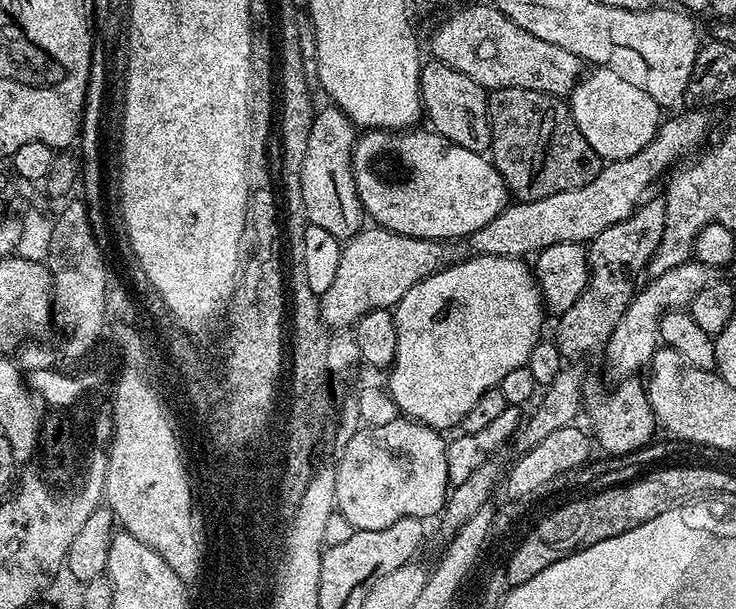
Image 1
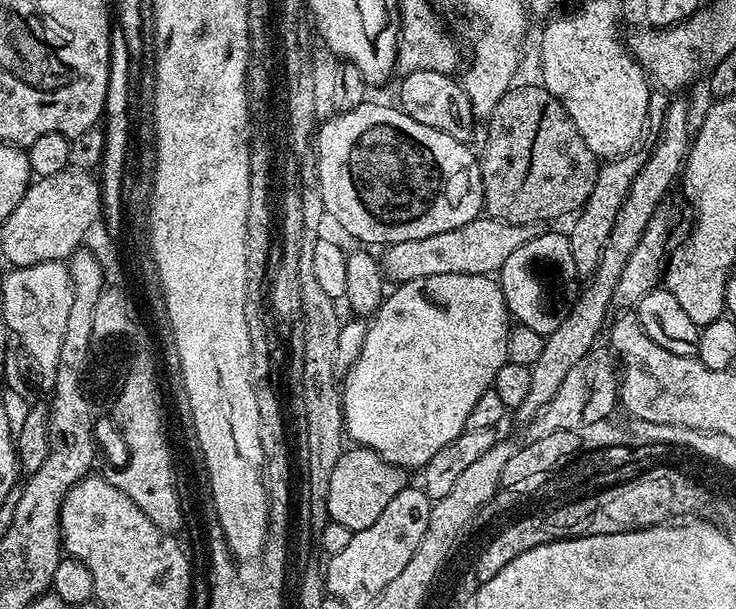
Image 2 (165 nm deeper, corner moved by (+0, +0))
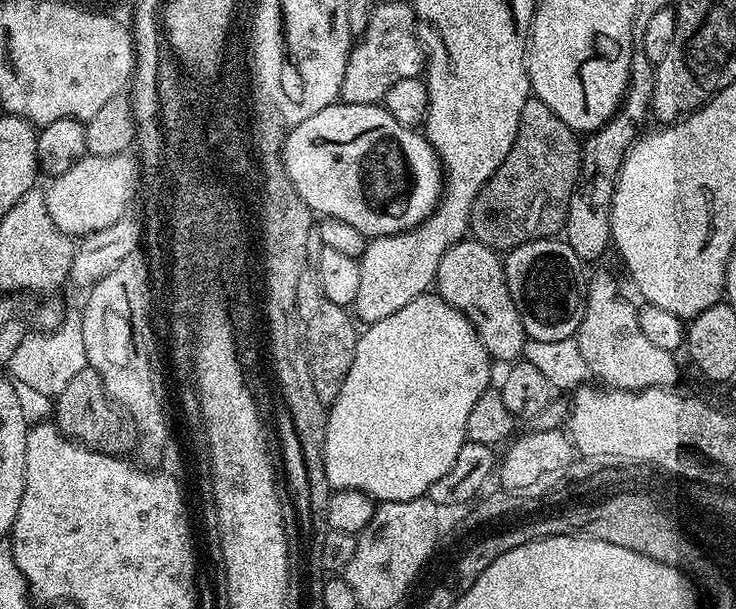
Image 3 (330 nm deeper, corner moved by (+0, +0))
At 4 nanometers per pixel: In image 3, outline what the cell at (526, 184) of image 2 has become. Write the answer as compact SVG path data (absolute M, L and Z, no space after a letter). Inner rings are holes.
M530 98L526 106L522 106L522 118L518 118L518 134L514 138L514 146L510 146L510 154L506 154L502 166L494 170L492 177L482 186L478 198L474 198L468 223L471 239L504 254L526 242L555 237L563 229L570 194L580 176L581 147L577 133L566 126L566 122L562 122L562 118L558 118L550 106Z

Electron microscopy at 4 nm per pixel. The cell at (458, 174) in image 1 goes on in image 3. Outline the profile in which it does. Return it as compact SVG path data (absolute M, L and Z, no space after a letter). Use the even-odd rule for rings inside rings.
M337 102L326 106L326 110L318 110L318 114L310 114L285 138L282 159L294 190L313 213L350 222L365 238L398 234L420 224L435 208L442 191L442 172L428 141L416 128L394 122L380 104Z

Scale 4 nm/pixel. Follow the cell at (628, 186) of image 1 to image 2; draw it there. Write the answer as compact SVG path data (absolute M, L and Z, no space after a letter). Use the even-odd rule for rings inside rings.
M482 214L466 226L454 230L442 230L442 234L430 234L430 238L407 240L389 244L383 249L382 271L389 281L405 284L418 278L434 278L434 274L478 274L492 276L500 267L534 235L527 224L511 224L495 220L493 216Z

